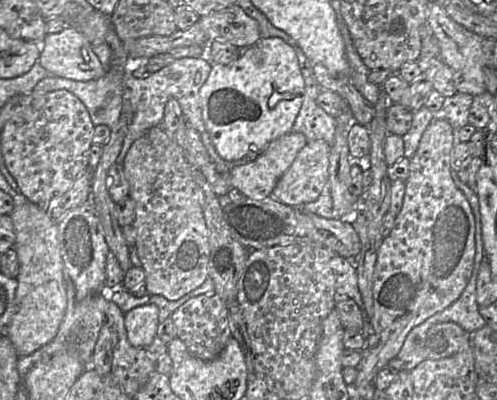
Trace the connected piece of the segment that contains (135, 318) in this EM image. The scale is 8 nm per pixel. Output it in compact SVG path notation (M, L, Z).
M145 304L125 313L125 328L131 345L147 348L157 336L159 309L155 304Z

